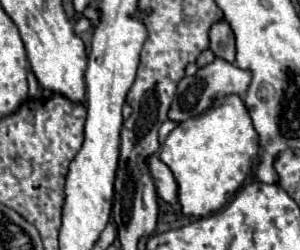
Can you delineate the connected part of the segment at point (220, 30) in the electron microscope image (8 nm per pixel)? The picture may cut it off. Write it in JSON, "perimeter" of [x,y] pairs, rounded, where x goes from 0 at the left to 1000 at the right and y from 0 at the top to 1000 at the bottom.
{"perimeter":[[[733,88],[707,104],[700,120],[700,200],[720,232],[740,232],[753,248],[780,248],[780,144],[753,88]]]}

